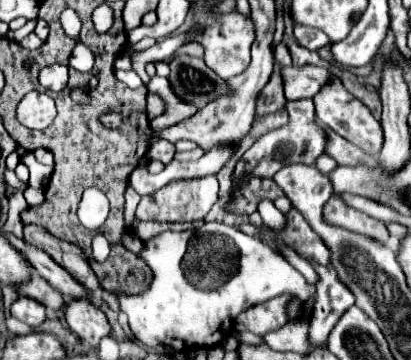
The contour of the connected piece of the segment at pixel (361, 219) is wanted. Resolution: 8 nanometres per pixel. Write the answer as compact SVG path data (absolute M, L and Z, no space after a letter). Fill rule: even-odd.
M332 195L332 199L328 199L328 205L324 205L324 223L344 227L346 231L356 231L364 237L376 239L378 243L388 241L386 223L382 223L380 219L374 219L362 211L356 211L354 207L344 207L342 199L336 195Z

